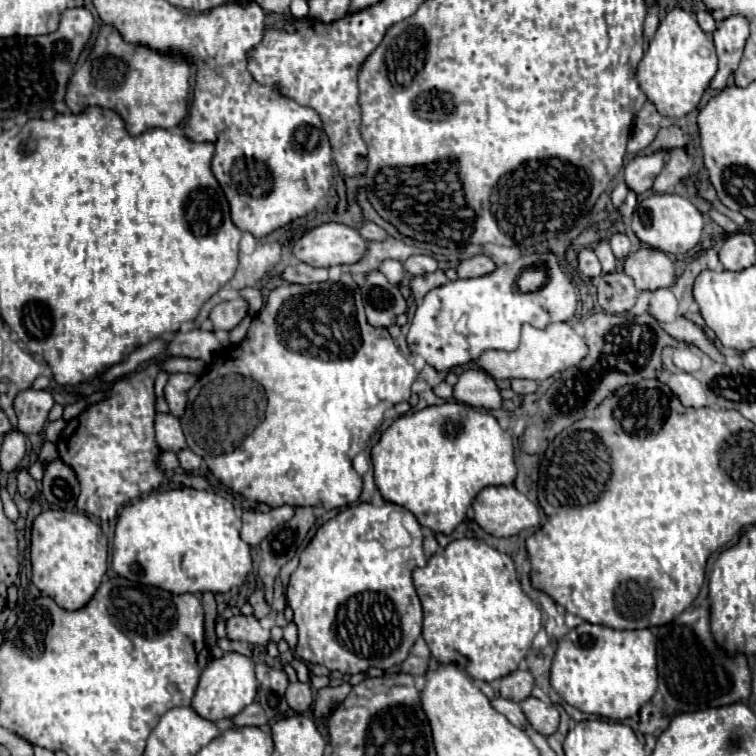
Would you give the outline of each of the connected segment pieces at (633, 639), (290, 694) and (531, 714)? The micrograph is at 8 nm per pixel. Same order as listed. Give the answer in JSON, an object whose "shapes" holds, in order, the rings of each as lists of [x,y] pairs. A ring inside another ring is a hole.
{"shapes":[[[[582,622],[558,642],[550,684],[556,694],[584,714],[596,714],[610,720],[636,716],[656,692],[656,638],[648,628],[614,630]]],[[[292,682],[288,684],[288,692],[286,692],[286,702],[288,706],[298,712],[298,714],[306,714],[314,702],[312,698],[312,690],[308,684],[302,682]]],[[[530,696],[528,700],[522,702],[522,710],[524,710],[530,726],[536,732],[540,732],[544,736],[550,736],[556,732],[560,716],[558,716],[558,710],[554,706],[548,706],[548,704],[540,702],[538,698]]]]}

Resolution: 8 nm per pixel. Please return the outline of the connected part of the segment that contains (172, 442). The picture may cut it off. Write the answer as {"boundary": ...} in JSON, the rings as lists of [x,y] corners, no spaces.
{"boundary":[[[158,414],[156,416],[156,442],[164,452],[180,452],[186,448],[184,432],[180,420],[172,414]]]}

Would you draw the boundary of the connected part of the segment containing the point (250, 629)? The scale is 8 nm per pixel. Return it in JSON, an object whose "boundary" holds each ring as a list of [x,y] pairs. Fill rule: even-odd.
{"boundary":[[[244,614],[232,616],[226,622],[226,632],[230,640],[248,642],[254,646],[264,646],[270,642],[270,630],[264,630],[254,616],[244,616]]]}

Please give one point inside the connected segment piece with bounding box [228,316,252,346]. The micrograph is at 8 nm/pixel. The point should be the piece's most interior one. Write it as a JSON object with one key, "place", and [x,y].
{"place":[236,334]}

